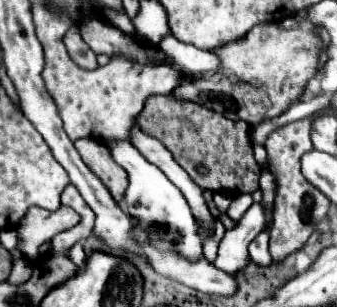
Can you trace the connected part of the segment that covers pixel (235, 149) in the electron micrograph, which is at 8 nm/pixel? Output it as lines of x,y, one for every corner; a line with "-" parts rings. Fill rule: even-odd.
153,95
147,99
145,109
139,113
139,127
143,131
147,131
147,135
153,135
155,139
159,139
161,143
165,143
165,147
171,151
173,159
177,159
177,163
189,173
189,177
201,185
201,189
207,189
211,193
215,191
225,191
229,195
243,195
243,193
255,193
259,189
259,175
261,175
261,167
257,165
255,157
253,157
253,147
251,147
251,125
245,121
231,121
225,115
217,113
217,111
209,111
197,103
189,103
189,101
179,101
173,95
-
195,165
205,165
209,169
209,173
205,177
197,175

